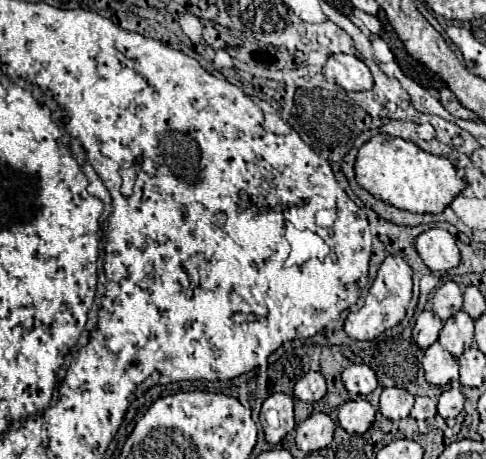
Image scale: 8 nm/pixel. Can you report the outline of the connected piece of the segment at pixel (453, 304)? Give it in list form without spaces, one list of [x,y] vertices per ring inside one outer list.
[[[448,281],[448,283],[440,285],[430,297],[430,307],[442,321],[446,321],[448,317],[452,317],[454,313],[458,313],[462,309],[460,287],[454,281]]]

